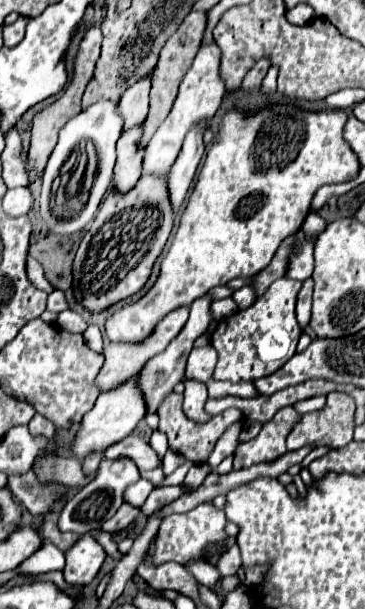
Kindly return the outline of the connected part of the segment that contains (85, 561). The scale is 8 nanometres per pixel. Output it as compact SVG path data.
M82 535L66 553L66 565L62 569L66 583L70 585L88 585L98 569L102 567L106 553L92 535Z

